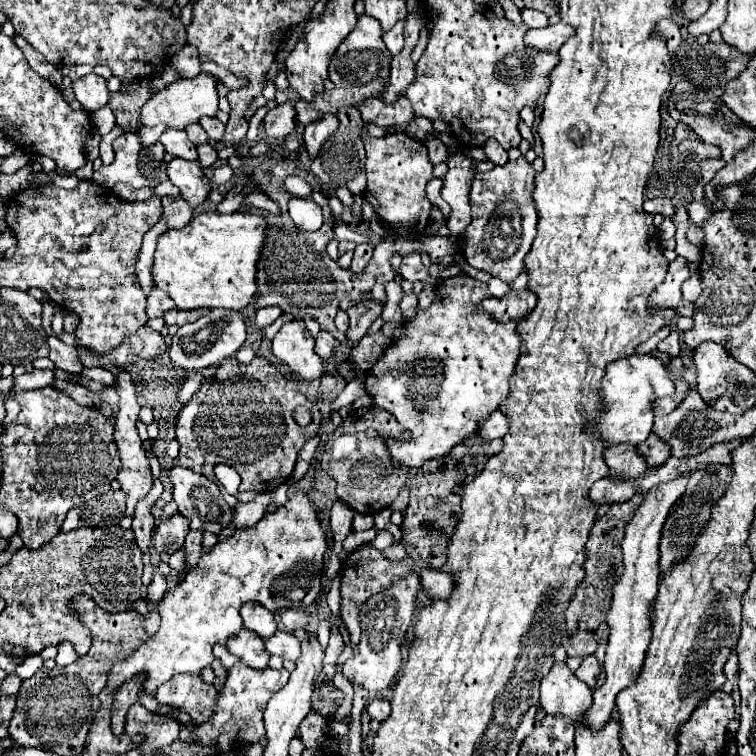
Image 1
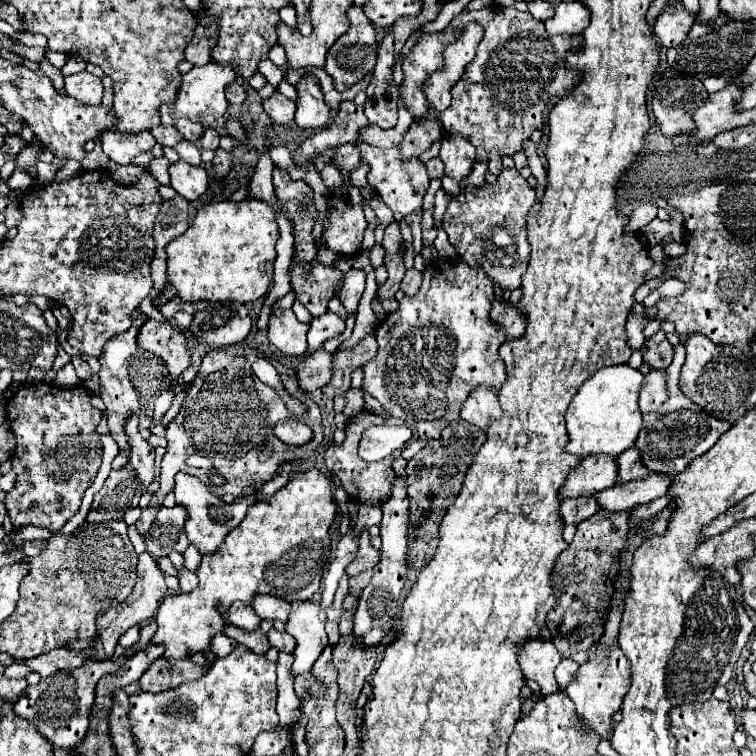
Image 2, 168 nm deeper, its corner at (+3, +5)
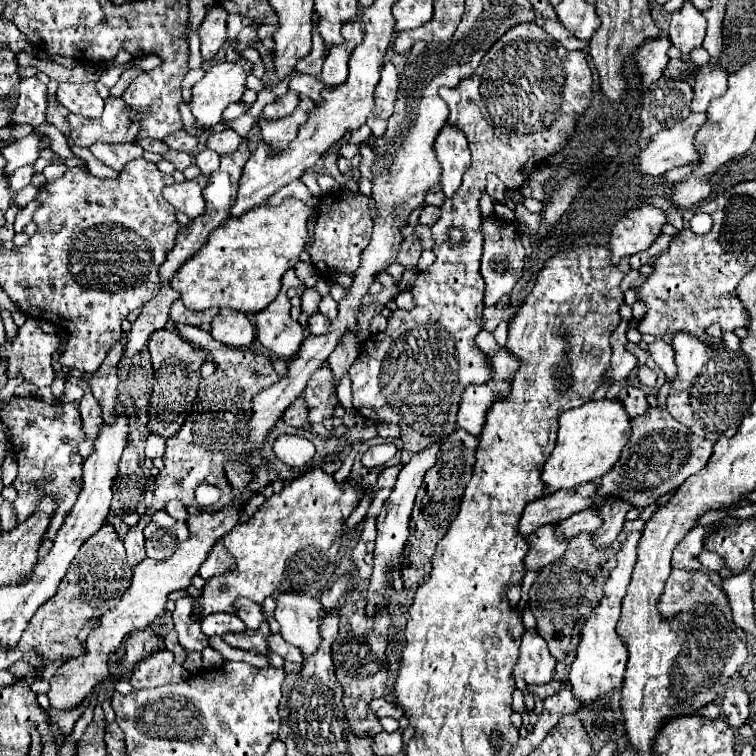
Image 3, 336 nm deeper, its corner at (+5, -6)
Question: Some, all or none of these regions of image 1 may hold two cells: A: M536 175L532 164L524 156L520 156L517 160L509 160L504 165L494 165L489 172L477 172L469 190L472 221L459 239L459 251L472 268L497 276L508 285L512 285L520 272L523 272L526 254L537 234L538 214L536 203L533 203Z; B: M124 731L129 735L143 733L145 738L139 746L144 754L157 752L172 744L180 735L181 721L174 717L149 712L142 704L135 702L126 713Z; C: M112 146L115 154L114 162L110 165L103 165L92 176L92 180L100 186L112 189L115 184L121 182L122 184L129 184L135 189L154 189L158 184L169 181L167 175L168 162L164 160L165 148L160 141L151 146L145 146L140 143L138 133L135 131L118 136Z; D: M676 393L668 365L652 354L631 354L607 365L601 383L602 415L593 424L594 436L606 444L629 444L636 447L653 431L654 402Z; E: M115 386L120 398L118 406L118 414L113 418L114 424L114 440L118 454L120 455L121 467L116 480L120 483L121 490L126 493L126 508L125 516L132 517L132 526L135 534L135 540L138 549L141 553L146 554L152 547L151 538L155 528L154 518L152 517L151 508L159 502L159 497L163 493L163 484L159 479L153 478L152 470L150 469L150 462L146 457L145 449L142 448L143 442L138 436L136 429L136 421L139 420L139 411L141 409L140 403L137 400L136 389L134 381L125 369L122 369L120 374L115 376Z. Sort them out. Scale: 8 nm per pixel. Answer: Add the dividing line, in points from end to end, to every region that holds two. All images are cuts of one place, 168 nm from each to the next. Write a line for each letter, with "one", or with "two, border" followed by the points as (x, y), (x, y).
A: one
B: one
C: one
D: one
E: two, border (155, 479), (147, 494), (135, 506), (133, 517)

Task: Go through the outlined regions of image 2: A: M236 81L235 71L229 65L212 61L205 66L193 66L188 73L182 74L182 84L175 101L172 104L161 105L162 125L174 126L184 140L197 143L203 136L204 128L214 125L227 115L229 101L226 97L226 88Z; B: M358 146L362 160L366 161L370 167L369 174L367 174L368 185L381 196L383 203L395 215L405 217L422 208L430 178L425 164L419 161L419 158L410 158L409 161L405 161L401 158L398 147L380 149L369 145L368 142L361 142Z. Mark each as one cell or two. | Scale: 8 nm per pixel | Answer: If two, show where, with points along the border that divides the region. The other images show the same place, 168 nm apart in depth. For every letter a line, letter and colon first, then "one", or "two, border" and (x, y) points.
A: two, border (174, 125), (182, 117), (198, 122), (203, 128)
B: one

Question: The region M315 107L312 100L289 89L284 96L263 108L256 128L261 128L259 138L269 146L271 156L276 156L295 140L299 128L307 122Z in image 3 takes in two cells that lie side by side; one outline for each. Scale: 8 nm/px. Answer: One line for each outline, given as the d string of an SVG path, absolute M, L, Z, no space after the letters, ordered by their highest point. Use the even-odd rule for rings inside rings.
M289 89L284 96L277 98L275 102L267 104L267 106L263 108L260 119L264 119L265 121L277 121L286 118L290 116L290 114L293 114L299 102L300 96Z
M300 97L298 107L295 108L293 114L286 118L277 121L265 121L259 119L257 130L261 128L260 140L267 144L270 149L270 155L276 156L279 151L287 148L299 133L299 128L307 122L311 109L315 108L316 104L306 97Z

